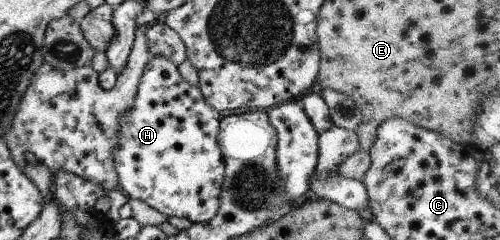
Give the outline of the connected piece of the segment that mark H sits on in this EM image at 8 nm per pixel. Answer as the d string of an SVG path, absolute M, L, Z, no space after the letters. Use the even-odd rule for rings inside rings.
M150 56L135 92L133 105L117 121L117 151L113 151L113 169L118 188L130 200L143 202L170 218L183 218L191 224L209 220L217 213L224 167L217 143L219 113L209 107L198 87L189 85L177 73L177 65L165 57Z

